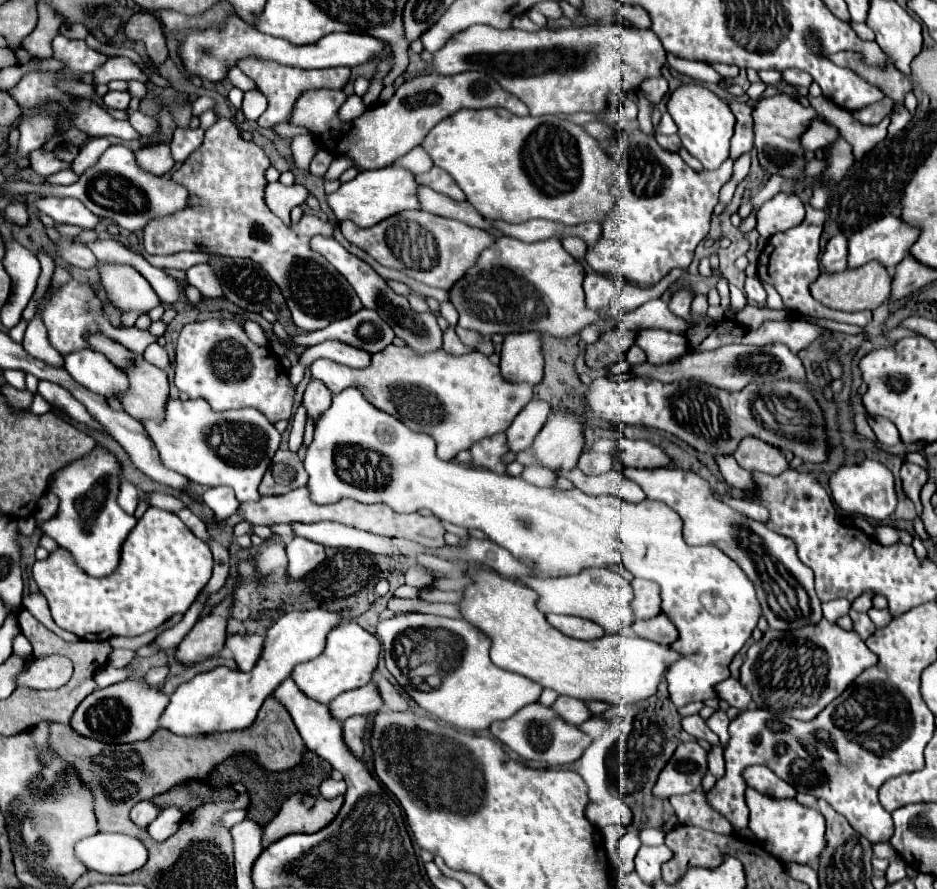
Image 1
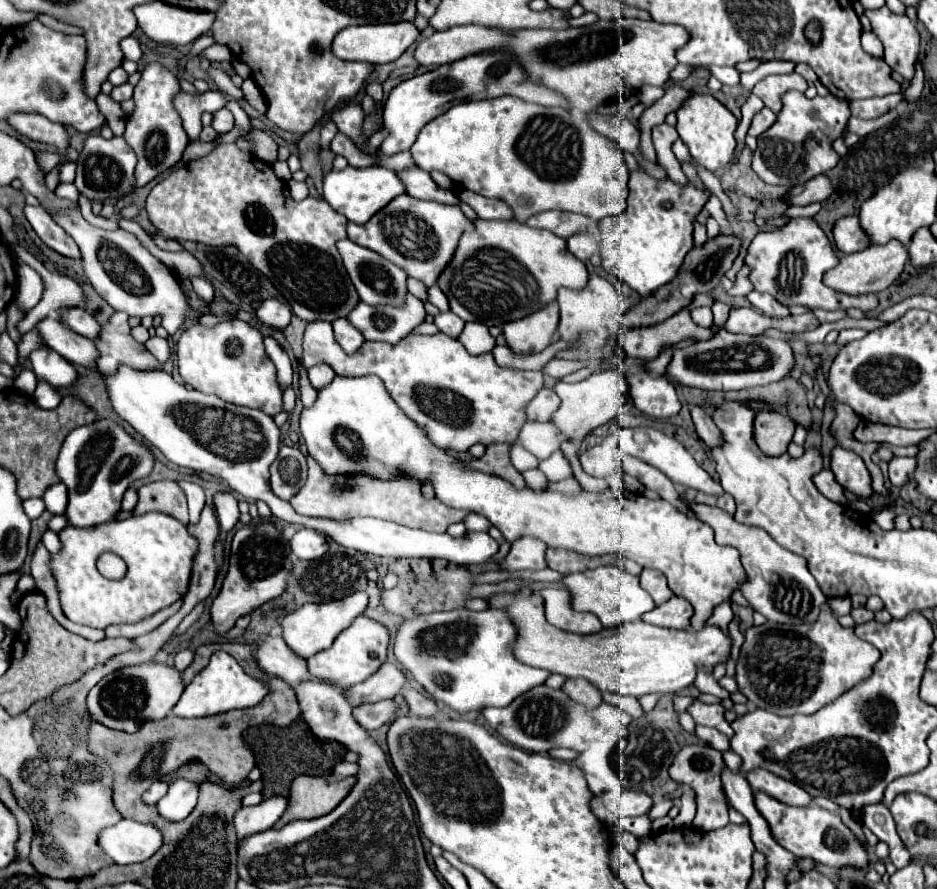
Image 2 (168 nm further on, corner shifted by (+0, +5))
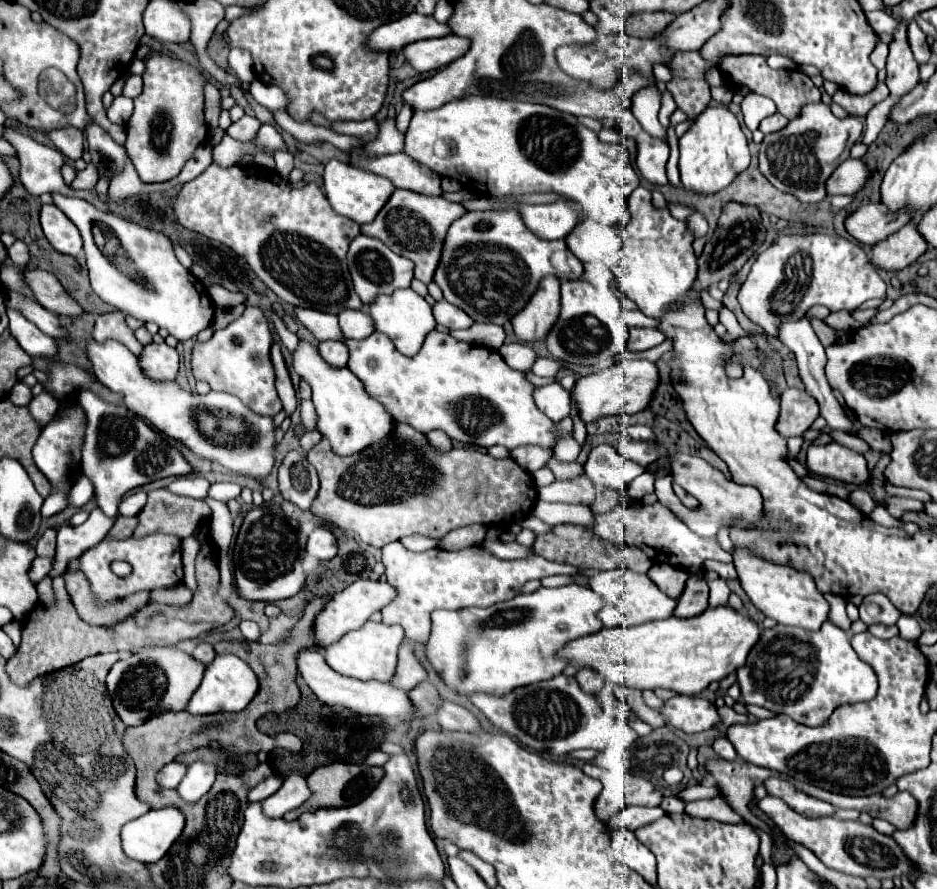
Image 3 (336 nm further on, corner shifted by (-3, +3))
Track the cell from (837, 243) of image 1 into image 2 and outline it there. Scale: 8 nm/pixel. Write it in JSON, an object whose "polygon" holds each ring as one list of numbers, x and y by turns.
{"polygon":[[842,217,842,219,838,219,832,233,834,233,836,249,840,253,844,253,844,255,862,251,862,249,866,249,870,245,866,233,858,225,858,217]]}

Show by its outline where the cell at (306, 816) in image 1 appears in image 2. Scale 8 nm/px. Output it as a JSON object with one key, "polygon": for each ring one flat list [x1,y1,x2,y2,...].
{"polygon":[[300,775,290,785,286,813,276,821,274,829,282,829,294,819,316,819,330,813,350,793,356,777,310,777]]}

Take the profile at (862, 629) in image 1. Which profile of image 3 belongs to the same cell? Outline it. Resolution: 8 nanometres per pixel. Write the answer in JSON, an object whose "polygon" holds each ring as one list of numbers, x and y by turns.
{"polygon":[[871,625,869,633,873,633,879,639,891,639,891,637,895,637,899,633,899,629,897,629,897,625,891,625,891,627,887,627,887,625]]}

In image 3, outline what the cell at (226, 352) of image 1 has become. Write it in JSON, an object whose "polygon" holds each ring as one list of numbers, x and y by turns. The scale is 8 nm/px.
{"polygon":[[247,307,245,313,221,331,215,331,207,343,195,343,193,347,193,375,205,379,213,391,225,391,239,397,257,415,277,415,281,401,275,391,275,371,269,359,273,335,269,321,259,307]]}

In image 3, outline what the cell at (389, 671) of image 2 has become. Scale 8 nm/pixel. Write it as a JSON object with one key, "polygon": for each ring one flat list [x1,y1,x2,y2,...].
{"polygon":[[403,643,399,649,399,665,397,665,397,673,393,677,393,685,401,687,405,691,411,691,415,685,419,685,421,681,427,679,427,669,421,665,421,661,415,657,413,645]]}

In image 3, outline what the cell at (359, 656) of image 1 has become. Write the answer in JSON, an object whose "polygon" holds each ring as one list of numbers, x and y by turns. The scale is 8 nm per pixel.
{"polygon":[[367,621,361,629,345,633,337,643,325,649,325,661,341,675,355,677,361,681,377,679,377,681,391,681,397,667,397,649,403,641,403,631,397,625,385,625]]}

